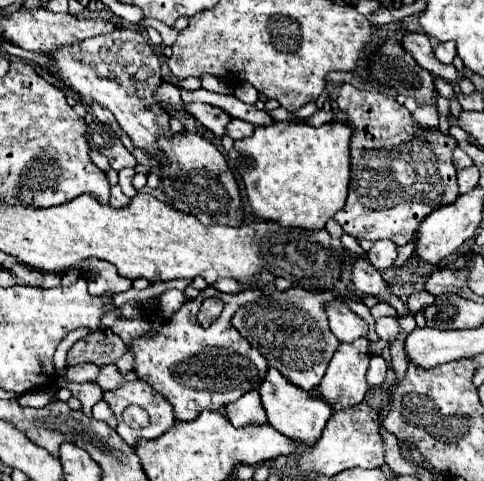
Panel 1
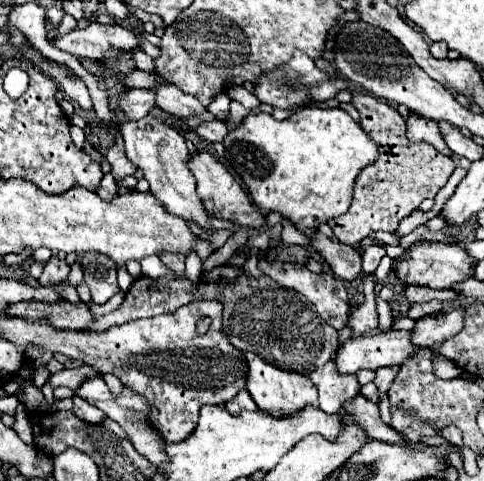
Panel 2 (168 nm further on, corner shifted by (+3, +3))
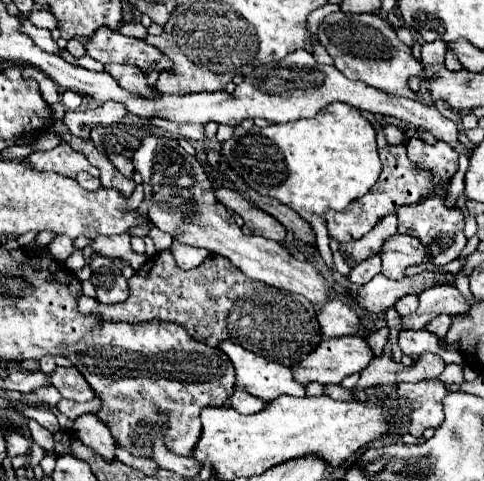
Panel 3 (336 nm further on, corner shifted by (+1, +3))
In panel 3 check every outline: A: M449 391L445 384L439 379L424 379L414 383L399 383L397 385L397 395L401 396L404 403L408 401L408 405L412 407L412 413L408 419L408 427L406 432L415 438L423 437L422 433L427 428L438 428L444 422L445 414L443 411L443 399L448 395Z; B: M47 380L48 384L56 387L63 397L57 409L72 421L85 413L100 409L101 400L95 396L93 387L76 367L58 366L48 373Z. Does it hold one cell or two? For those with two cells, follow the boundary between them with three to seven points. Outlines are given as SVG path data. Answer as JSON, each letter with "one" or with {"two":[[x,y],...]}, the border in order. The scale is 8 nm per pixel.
{"A":"one","B":{"two":[[94,397],[83,402],[63,398]]}}

